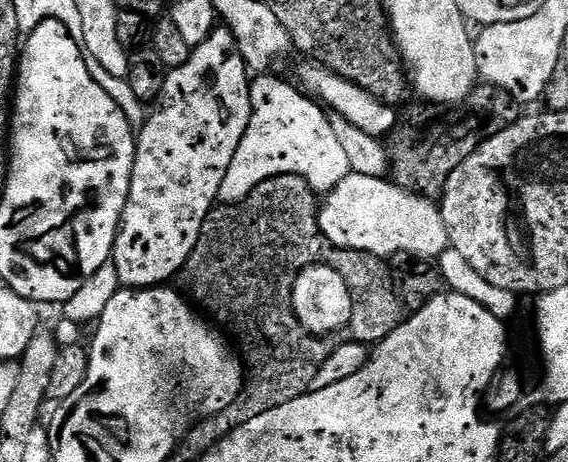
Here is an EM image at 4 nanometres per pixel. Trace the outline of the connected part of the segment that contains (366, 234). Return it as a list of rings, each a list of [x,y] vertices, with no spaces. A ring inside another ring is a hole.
[[[349,173],[345,179],[338,181],[333,191],[323,196],[319,208],[320,232],[332,242],[333,247],[339,247],[341,251],[365,251],[368,255],[381,257],[403,253],[432,261],[437,258],[435,255],[442,254],[444,250],[447,252],[450,247],[439,206],[433,200],[403,191],[387,178],[362,177]]]

